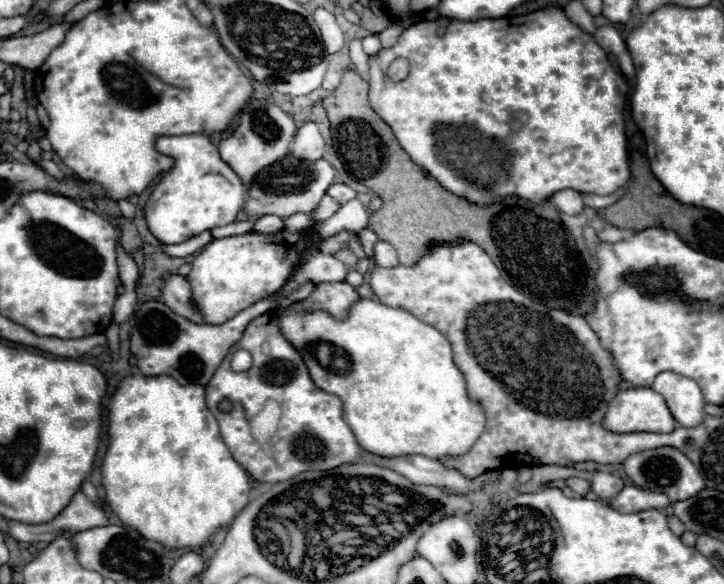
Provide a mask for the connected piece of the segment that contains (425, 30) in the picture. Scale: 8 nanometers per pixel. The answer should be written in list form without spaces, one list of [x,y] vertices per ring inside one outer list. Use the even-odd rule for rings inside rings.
[[[545,8],[537,10],[533,14],[515,16],[515,18],[497,18],[497,20],[475,20],[475,22],[461,22],[451,20],[447,26],[447,32],[443,36],[437,36],[437,24],[429,20],[421,20],[413,26],[409,26],[401,36],[399,42],[393,48],[381,50],[377,56],[369,58],[369,102],[373,110],[385,120],[395,138],[399,140],[401,148],[411,156],[415,164],[419,164],[425,172],[429,172],[433,178],[439,180],[443,188],[449,192],[467,198],[475,204],[487,204],[497,202],[507,194],[517,194],[519,198],[531,200],[531,202],[543,202],[551,194],[573,188],[577,192],[593,192],[593,194],[613,194],[615,190],[623,188],[629,180],[629,162],[627,162],[627,138],[625,138],[625,122],[623,122],[623,108],[625,98],[629,92],[629,86],[621,74],[617,74],[607,58],[607,52],[593,40],[591,34],[583,32],[579,26],[575,26],[559,8]],[[395,58],[409,60],[409,76],[403,82],[391,82],[387,78],[387,66]]]

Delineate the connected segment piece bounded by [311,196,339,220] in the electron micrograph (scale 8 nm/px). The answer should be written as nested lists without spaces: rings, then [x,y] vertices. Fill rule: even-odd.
[[[325,196],[325,198],[321,200],[321,204],[317,206],[317,210],[313,210],[311,216],[313,216],[315,220],[325,220],[327,216],[333,216],[337,210],[339,210],[339,204],[335,204],[329,196]]]

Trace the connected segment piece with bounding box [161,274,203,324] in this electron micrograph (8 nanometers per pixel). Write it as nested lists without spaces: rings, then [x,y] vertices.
[[[179,274],[165,276],[163,286],[161,286],[161,302],[169,304],[173,312],[177,312],[179,316],[185,316],[191,322],[199,322],[199,324],[203,322],[201,314],[195,310],[193,300],[191,300],[191,286]]]

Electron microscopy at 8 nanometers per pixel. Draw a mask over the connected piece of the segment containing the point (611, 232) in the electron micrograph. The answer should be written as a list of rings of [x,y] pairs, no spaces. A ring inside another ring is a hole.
[[[609,224],[609,226],[605,226],[603,230],[599,230],[597,236],[599,236],[599,240],[605,240],[605,242],[617,242],[617,240],[625,238],[625,230]]]

